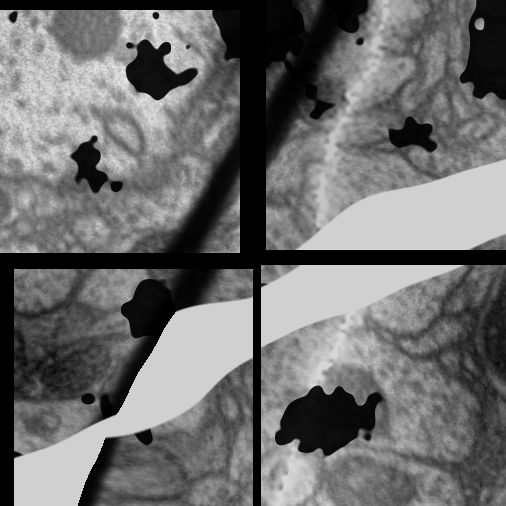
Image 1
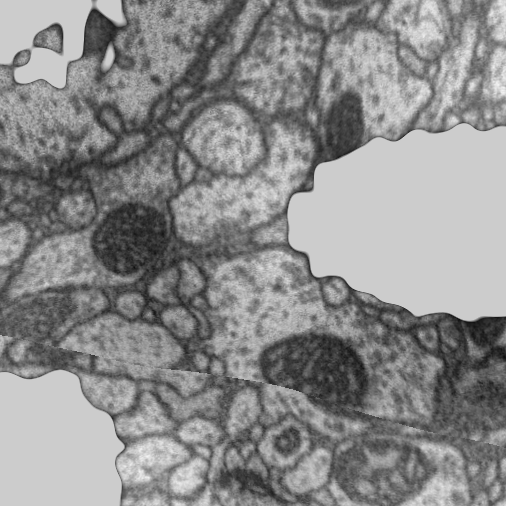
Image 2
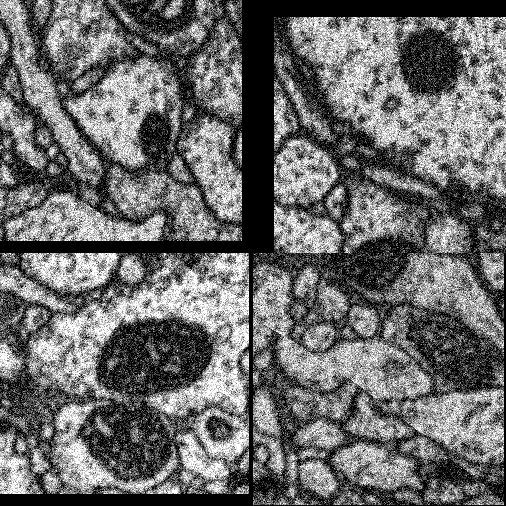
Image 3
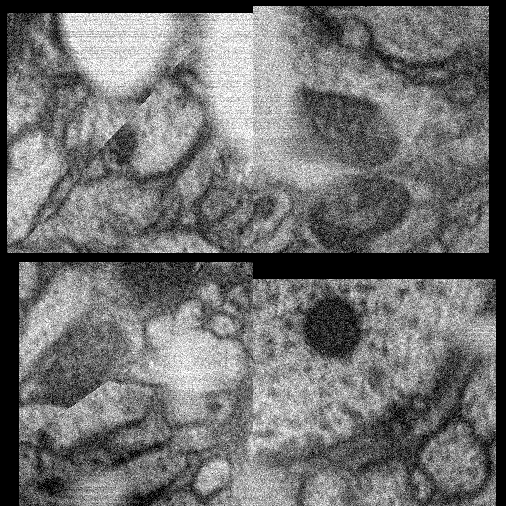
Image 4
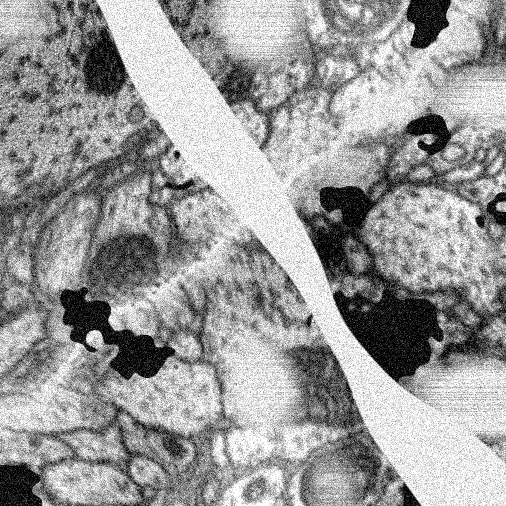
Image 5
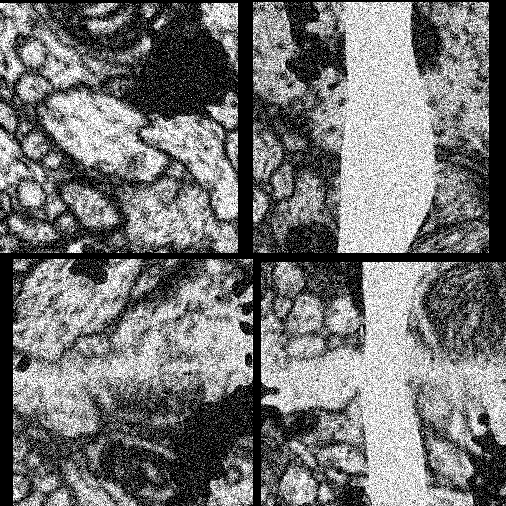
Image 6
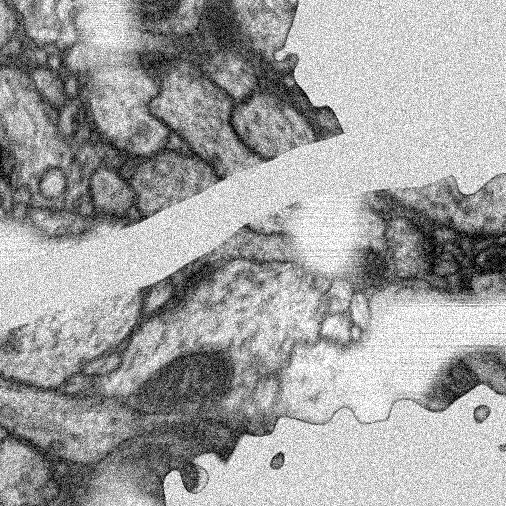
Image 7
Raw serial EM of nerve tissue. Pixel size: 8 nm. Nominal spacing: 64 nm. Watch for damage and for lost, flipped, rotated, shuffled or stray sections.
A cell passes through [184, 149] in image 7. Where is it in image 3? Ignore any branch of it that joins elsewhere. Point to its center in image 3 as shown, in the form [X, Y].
[176, 168]

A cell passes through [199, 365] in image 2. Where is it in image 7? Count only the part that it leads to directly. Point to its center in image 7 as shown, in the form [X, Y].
[264, 394]

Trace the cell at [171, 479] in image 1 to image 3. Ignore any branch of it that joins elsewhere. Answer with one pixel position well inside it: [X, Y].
[365, 423]

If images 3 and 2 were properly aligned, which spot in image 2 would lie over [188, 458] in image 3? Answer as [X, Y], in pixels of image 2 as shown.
[315, 478]

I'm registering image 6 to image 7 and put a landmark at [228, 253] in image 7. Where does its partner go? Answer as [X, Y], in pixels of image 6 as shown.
[192, 244]

